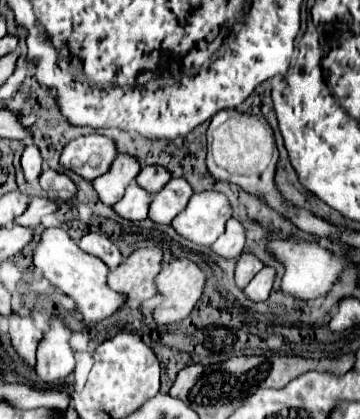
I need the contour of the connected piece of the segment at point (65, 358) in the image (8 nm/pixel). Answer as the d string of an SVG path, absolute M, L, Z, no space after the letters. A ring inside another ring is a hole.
M60 318L50 322L48 334L42 338L38 346L38 364L36 364L36 380L40 384L56 386L74 370L74 356L68 344L72 332Z

